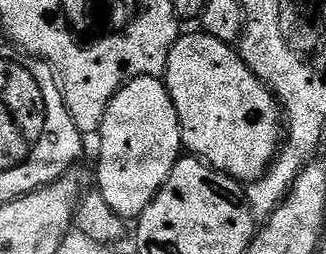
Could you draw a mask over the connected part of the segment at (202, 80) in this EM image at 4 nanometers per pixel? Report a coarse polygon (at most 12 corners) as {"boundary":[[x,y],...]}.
{"boundary":[[176,37],[183,149],[240,184],[285,138],[279,99],[234,45]]}

